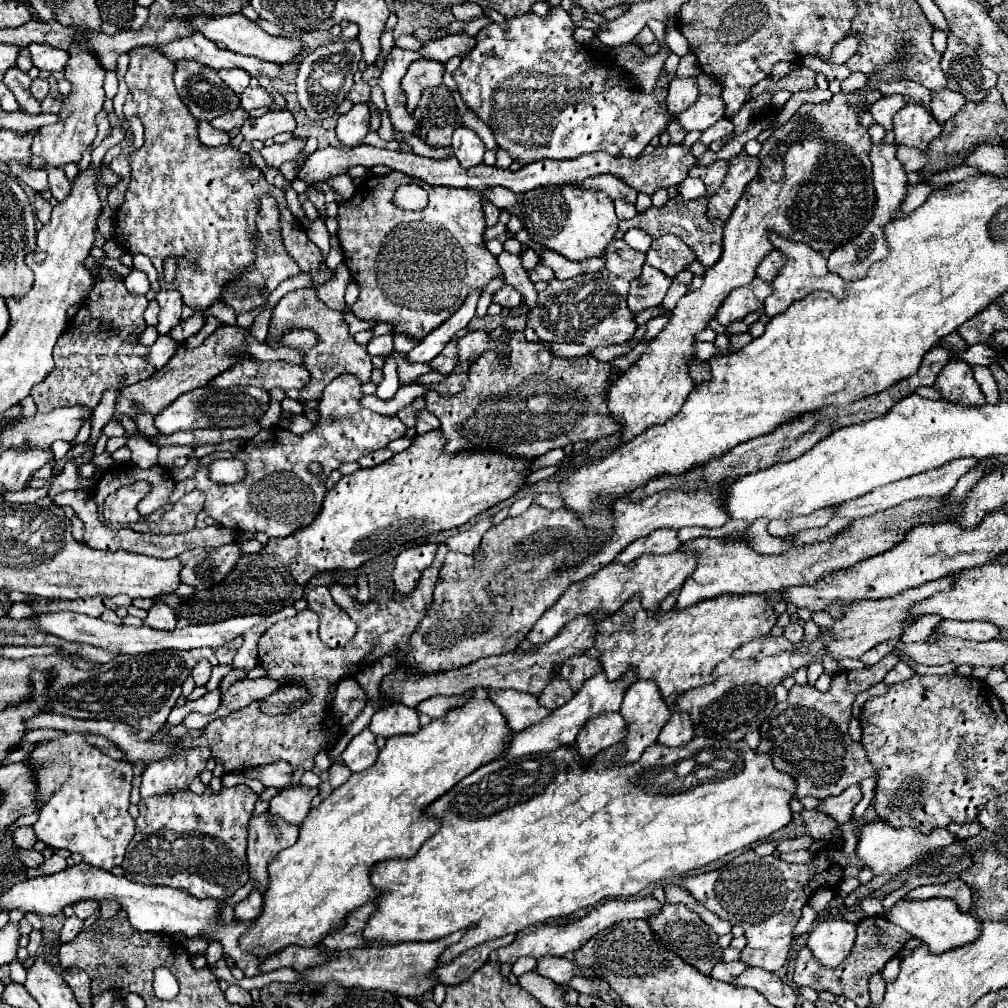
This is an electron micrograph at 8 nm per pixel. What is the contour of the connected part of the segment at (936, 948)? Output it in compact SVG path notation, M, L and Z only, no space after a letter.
M929 898L929 900L897 900L893 908L887 910L887 918L907 930L913 938L919 938L929 946L931 952L939 954L951 950L955 946L969 944L979 938L981 922L973 918L969 912L959 912L955 900L951 898Z

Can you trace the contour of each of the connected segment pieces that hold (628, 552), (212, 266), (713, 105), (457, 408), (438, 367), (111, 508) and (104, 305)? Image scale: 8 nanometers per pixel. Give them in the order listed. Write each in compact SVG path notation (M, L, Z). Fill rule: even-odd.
M659 528L655 532L651 532L645 538L639 538L635 542L631 542L615 560L621 564L629 564L631 560L635 560L639 554L647 554L647 552L655 552L655 554L667 554L671 550L677 550L681 546L681 542L677 540L677 532L669 530L669 528Z
M151 46L133 48L129 56L131 62L125 74L129 94L123 115L135 115L143 122L145 144L129 158L131 180L127 184L125 202L113 218L115 240L129 254L145 254L151 258L159 272L163 290L179 290L187 306L193 310L207 310L219 300L219 292L231 276L251 268L253 212L257 212L257 198L261 194L271 194L277 198L281 208L281 236L291 258L301 268L313 268L313 286L321 286L331 280L335 270L325 268L321 272L321 250L309 240L304 227L289 212L285 190L269 184L259 168L245 166L237 148L207 148L199 142L199 122L191 116L173 86L175 64ZM199 154L207 156L199 158ZM159 256L173 256L177 260L173 282L165 282L163 260Z
M701 94L691 108L683 110L677 116L677 122L687 132L693 132L693 130L707 130L707 128L711 128L723 116L725 116L725 102L721 100L721 96Z
M513 332L507 346L507 364L501 364L503 360L499 360L495 352L485 352L469 368L469 380L463 392L455 396L439 396L439 392L427 392L423 396L427 402L427 410L441 420L441 432L447 438L445 452L453 454L459 450L497 448L499 452L531 460L553 448L565 448L567 444L575 444L581 440L597 440L621 430L621 424L613 420L607 408L607 392L609 386L621 376L619 368L599 362L591 356L575 360L557 358L549 350L545 350L541 342L527 342L523 332Z
M455 340L449 342L443 352L439 352L439 356L435 356L435 360L429 362L429 366L435 370L435 372L441 372L441 374L449 374L453 368L455 368Z
M135 482L107 496L107 506L103 508L105 520L123 524L137 522L137 504L149 494L149 490L151 490L149 482Z
M93 256L85 260L85 268L93 276L93 288L57 342L55 368L49 372L47 380L31 392L37 412L41 414L75 404L95 408L103 392L131 386L155 372L155 366L147 360L149 346L139 344L139 334L147 328L143 312L149 300L127 292L123 278L99 266Z

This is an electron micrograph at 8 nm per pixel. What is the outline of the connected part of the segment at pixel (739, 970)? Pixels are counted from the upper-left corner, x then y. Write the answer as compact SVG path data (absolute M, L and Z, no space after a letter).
M725 962L725 964L717 964L711 972L713 978L721 980L721 982L733 982L735 976L743 974L749 966L745 962Z

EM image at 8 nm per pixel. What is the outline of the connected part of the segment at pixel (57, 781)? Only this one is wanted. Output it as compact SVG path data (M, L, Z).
M65 734L59 740L41 744L27 756L27 760L35 764L35 772L39 772L39 792L43 792L43 808L39 808L39 820L33 828L37 838L45 842L45 846L79 852L83 856L83 862L101 870L111 870L113 866L121 866L125 848L135 836L135 820L127 812L133 766L125 760L111 760L97 748L89 746L83 738L85 736L81 734Z

